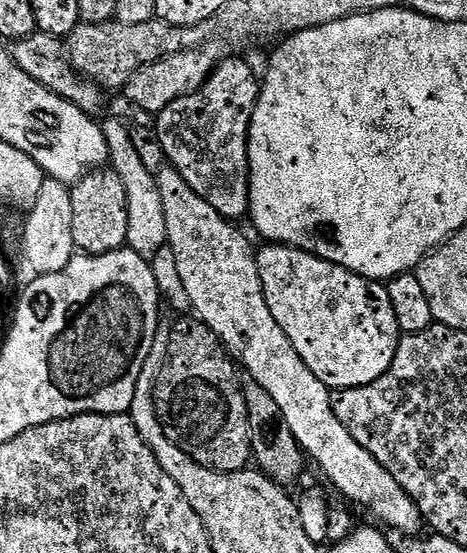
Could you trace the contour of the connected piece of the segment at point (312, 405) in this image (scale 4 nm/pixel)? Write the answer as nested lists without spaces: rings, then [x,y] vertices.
[[[163,166],[157,169],[156,177],[167,220],[168,251],[174,255],[174,268],[194,307],[193,315],[218,335],[240,364],[242,359],[241,367],[250,371],[249,379],[262,384],[264,390],[276,398],[276,406],[280,406],[280,414],[284,414],[284,422],[288,422],[303,453],[322,467],[323,474],[348,499],[363,504],[379,516],[387,529],[395,528],[406,532],[402,534],[407,537],[417,537],[423,531],[424,521],[416,502],[402,489],[400,482],[352,438],[344,422],[336,418],[331,389],[304,366],[300,354],[296,354],[290,339],[280,330],[276,318],[272,318],[272,310],[268,310],[264,298],[255,249],[250,249],[249,242],[234,229],[237,227],[208,206],[176,169]]]

